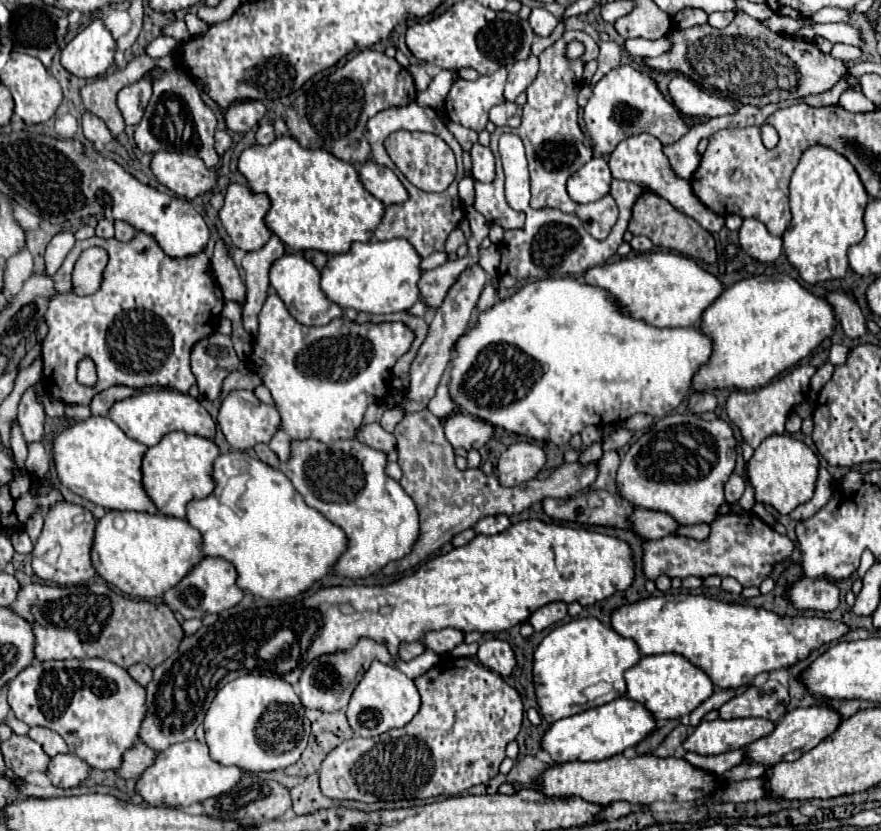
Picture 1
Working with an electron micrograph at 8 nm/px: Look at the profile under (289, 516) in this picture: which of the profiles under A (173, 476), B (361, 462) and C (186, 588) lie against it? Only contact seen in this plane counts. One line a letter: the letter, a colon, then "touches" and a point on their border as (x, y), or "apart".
A: touches (210, 493)
B: touches (308, 504)
C: touches (234, 570)

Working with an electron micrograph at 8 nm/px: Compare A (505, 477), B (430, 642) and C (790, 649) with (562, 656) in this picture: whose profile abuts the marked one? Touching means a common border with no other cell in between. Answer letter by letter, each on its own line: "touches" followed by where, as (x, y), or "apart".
A: apart
B: apart
C: touches (627, 638)

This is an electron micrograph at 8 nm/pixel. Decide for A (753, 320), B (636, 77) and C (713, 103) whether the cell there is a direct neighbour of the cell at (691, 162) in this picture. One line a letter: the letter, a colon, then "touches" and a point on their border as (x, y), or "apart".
A: apart
B: touches (678, 139)
C: touches (720, 116)

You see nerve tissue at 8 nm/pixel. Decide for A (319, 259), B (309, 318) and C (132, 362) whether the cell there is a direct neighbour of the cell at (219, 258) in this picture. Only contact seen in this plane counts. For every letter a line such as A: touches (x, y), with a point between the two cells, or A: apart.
A: apart
B: apart
C: touches (212, 272)

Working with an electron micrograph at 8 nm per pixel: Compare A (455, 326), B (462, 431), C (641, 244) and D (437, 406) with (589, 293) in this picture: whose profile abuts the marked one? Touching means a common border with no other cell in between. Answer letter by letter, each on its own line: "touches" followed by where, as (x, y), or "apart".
A: touches (457, 340)
B: touches (480, 419)
C: apart
D: touches (449, 391)

